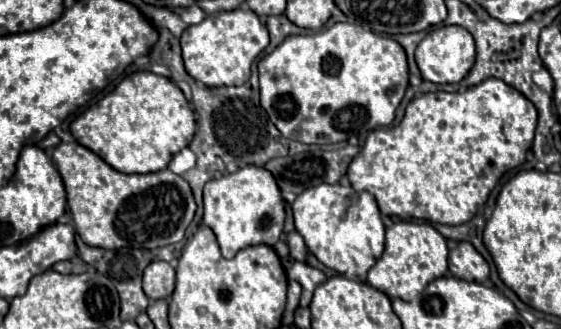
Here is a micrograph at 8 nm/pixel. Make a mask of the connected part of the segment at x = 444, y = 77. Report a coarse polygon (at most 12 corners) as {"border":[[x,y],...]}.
{"border":[[443,25],[417,45],[421,77],[459,83],[475,63],[475,41]]}

